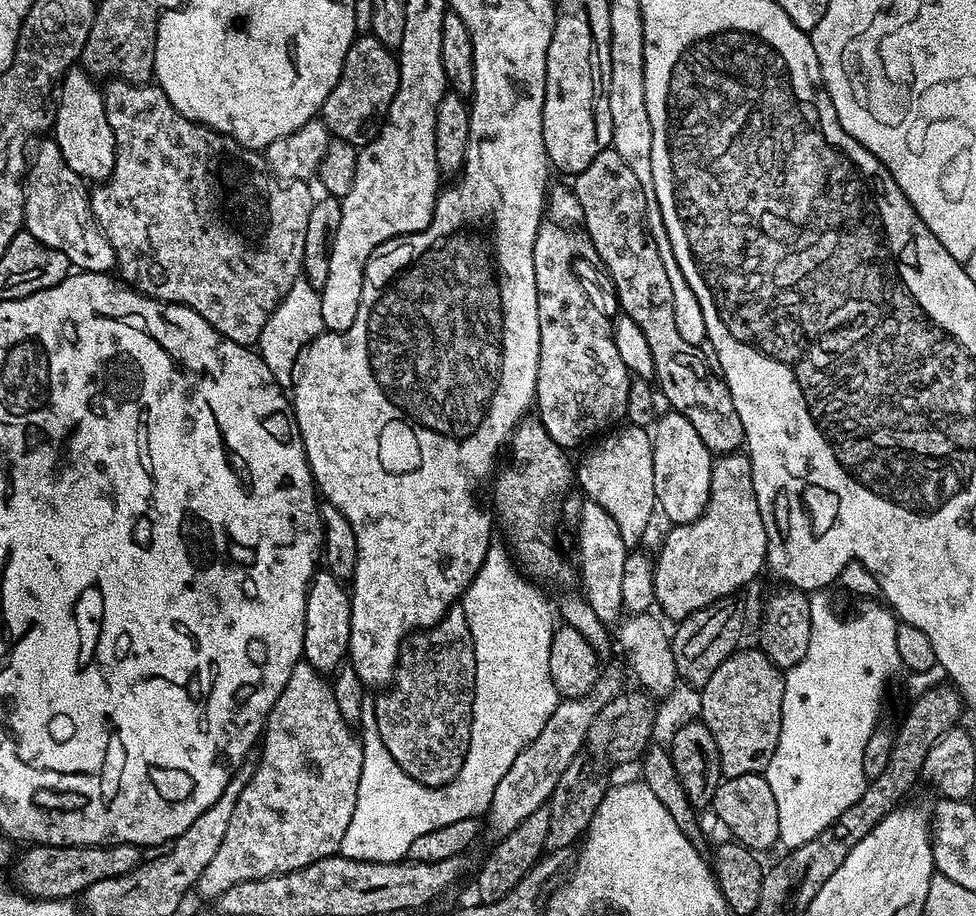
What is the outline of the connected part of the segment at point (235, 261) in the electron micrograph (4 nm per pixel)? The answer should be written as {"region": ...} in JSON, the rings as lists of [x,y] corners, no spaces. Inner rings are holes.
{"region":[[[112,78],[103,85],[102,91],[104,94],[104,105],[106,106],[106,118],[110,118],[110,130],[114,130],[116,156],[114,158],[114,166],[112,167],[112,179],[97,183],[95,187],[91,189],[90,199],[92,201],[92,216],[96,220],[96,225],[106,234],[106,238],[110,242],[110,246],[116,255],[115,271],[118,273],[119,279],[123,280],[129,288],[135,288],[136,291],[142,293],[143,296],[149,296],[151,300],[162,300],[166,304],[185,304],[187,308],[194,310],[202,318],[206,318],[206,322],[210,322],[212,328],[218,329],[223,336],[230,338],[234,342],[249,346],[255,345],[262,334],[262,326],[266,326],[266,318],[270,318],[270,314],[276,309],[282,297],[288,293],[290,286],[294,286],[294,282],[301,279],[304,266],[304,247],[306,246],[306,225],[308,219],[310,219],[310,210],[314,203],[314,195],[312,196],[311,190],[308,189],[309,185],[302,180],[289,180],[287,182],[277,180],[276,177],[268,171],[268,163],[265,162],[263,155],[257,154],[251,148],[244,148],[234,138],[223,136],[221,132],[216,132],[212,128],[207,128],[204,124],[199,124],[190,118],[186,118],[181,112],[174,110],[170,98],[166,98],[164,91],[155,83],[137,84],[123,78]]]}

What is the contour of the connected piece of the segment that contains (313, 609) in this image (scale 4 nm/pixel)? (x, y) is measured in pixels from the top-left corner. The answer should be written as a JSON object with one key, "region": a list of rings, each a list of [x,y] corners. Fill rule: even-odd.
{"region":[[[317,570],[312,576],[312,585],[306,598],[306,626],[304,627],[303,659],[314,670],[335,674],[348,660],[350,642],[350,610],[352,598],[345,581],[334,578],[327,570]]]}

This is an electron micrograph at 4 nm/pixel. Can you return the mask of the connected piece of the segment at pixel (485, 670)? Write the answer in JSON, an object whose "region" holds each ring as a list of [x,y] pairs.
{"region":[[[493,542],[488,547],[478,574],[474,574],[462,597],[466,622],[470,622],[470,638],[474,642],[476,663],[470,742],[462,770],[458,770],[455,778],[442,788],[431,788],[410,778],[410,774],[406,774],[406,770],[402,770],[402,766],[390,758],[390,750],[386,750],[378,734],[378,722],[374,718],[369,719],[363,725],[365,728],[360,741],[362,778],[358,778],[358,800],[354,802],[354,818],[350,818],[350,826],[346,826],[346,838],[342,838],[339,855],[351,860],[403,860],[410,846],[414,846],[422,834],[430,834],[430,830],[438,830],[438,826],[450,826],[450,822],[458,822],[458,818],[480,818],[487,813],[498,782],[502,782],[514,758],[518,758],[518,754],[522,754],[522,750],[530,746],[538,734],[542,734],[546,718],[554,714],[562,699],[554,686],[554,678],[550,678],[554,608],[551,603],[548,605],[544,601],[543,594],[535,587],[539,588],[520,571],[511,551],[503,543]]]}

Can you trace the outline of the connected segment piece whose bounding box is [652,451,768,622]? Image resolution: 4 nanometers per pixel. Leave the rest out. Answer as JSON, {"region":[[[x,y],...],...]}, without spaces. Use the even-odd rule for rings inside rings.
{"region":[[[743,451],[715,457],[706,510],[694,522],[677,524],[654,556],[655,603],[672,619],[685,620],[698,610],[731,597],[766,568],[768,543],[754,494],[752,463]]]}

